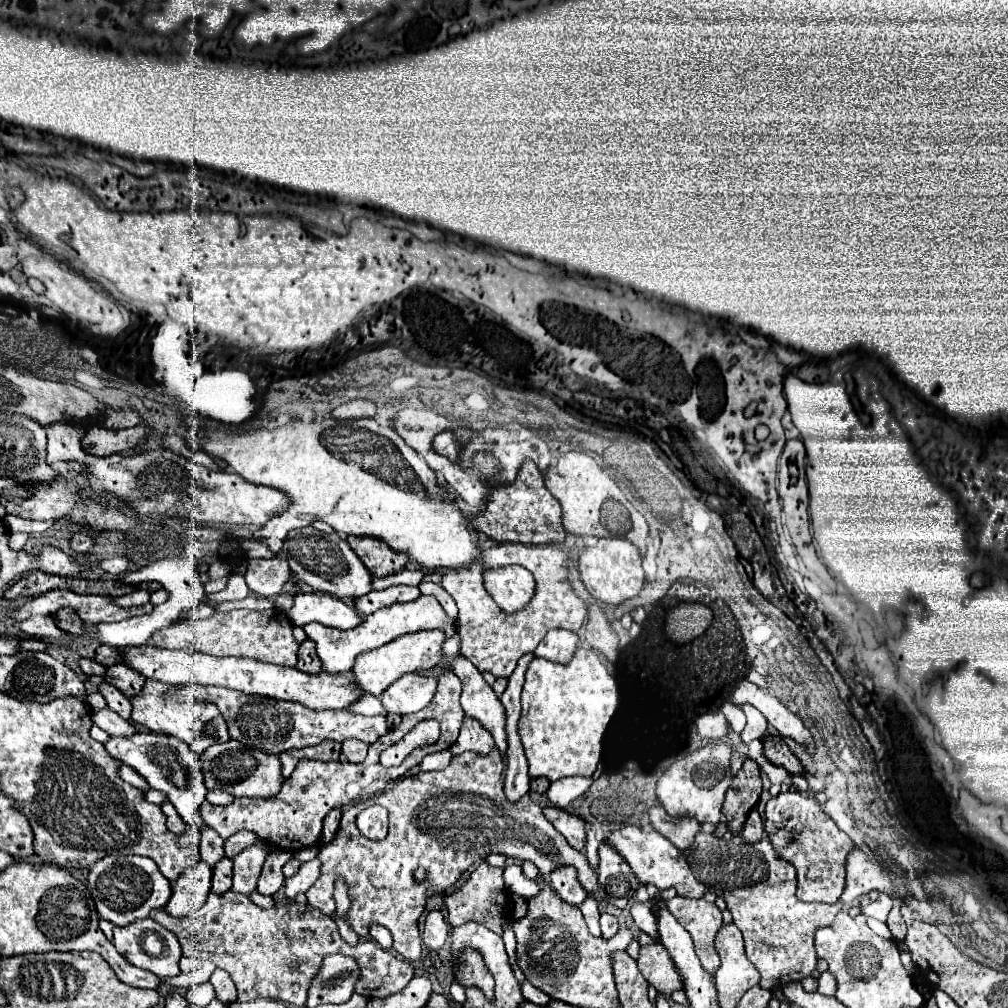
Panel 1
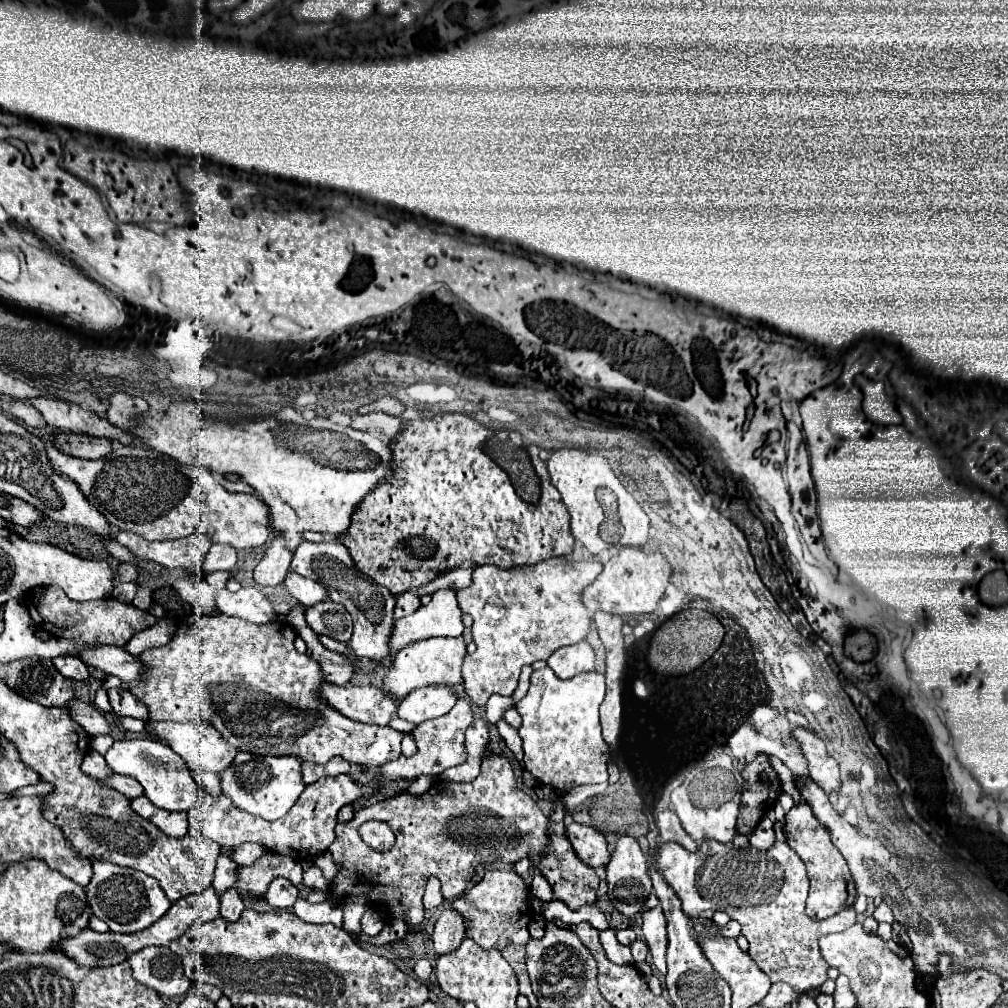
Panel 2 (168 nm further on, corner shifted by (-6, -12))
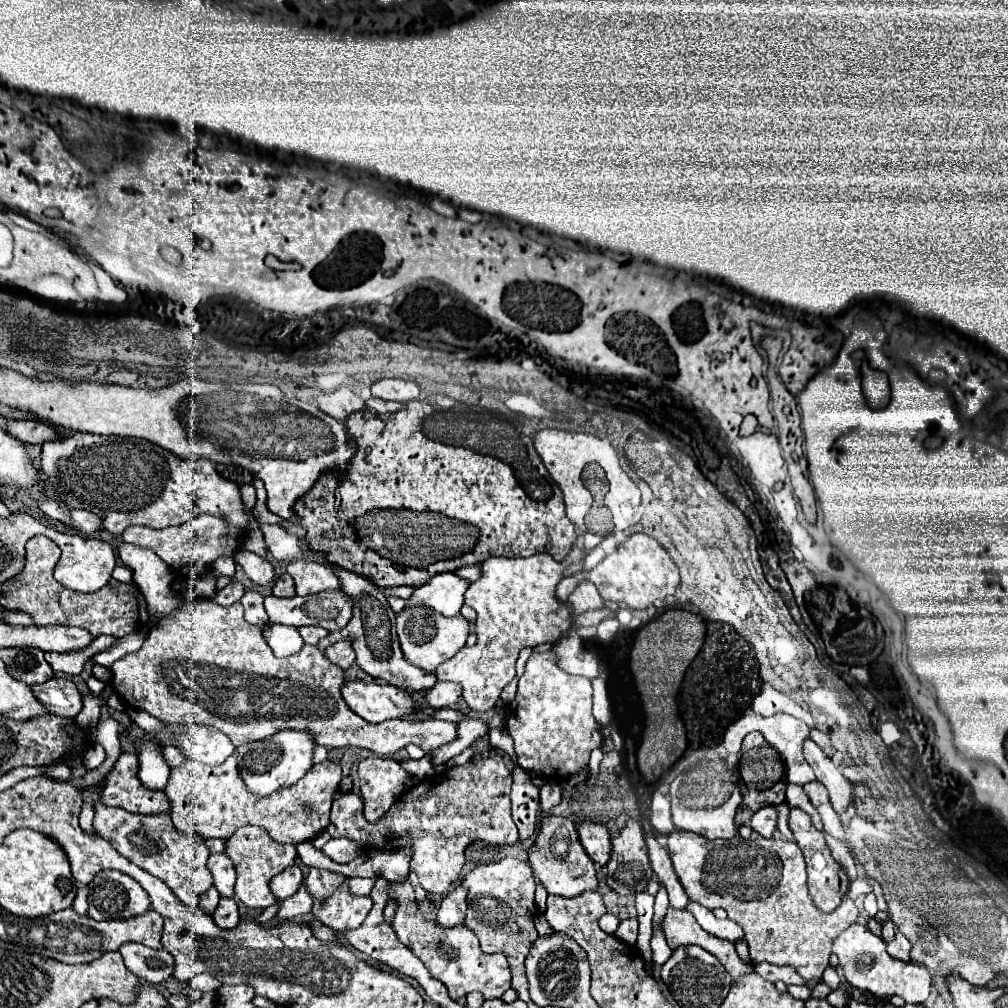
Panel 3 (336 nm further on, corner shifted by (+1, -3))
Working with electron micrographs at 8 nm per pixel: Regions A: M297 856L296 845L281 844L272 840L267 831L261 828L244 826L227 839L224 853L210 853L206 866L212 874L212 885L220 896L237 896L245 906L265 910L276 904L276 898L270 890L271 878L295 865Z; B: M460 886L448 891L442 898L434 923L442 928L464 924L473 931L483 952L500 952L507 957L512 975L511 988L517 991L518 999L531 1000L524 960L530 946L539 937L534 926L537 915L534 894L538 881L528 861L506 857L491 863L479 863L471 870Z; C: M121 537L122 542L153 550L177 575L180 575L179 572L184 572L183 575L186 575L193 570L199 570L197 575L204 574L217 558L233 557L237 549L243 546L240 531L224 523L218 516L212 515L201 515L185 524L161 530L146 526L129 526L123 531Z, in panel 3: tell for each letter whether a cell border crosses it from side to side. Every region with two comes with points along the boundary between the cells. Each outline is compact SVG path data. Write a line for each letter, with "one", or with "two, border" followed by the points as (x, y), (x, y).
A: two, border (224, 852), (232, 862), (235, 873), (234, 895)
B: two, border (460, 886), (467, 892), (464, 923)
C: one

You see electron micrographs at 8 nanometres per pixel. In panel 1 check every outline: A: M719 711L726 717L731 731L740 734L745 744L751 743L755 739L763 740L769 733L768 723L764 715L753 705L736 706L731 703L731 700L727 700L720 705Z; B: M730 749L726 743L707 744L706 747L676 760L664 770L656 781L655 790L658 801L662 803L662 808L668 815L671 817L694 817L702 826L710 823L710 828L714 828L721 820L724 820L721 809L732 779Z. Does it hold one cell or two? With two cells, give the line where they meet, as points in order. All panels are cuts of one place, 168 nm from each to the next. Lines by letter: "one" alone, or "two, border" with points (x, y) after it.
A: two, border (740, 706), (739, 708), (744, 713), (745, 718), (744, 726), (740, 733)
B: one

